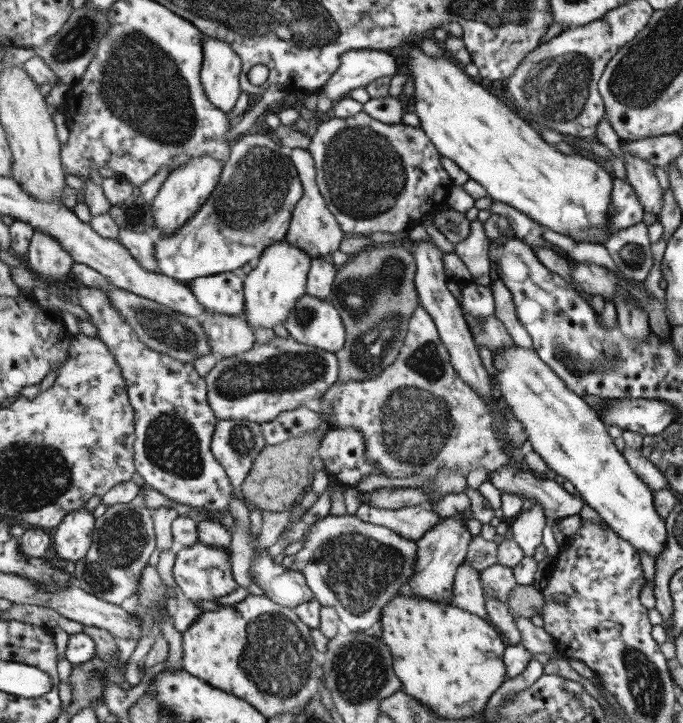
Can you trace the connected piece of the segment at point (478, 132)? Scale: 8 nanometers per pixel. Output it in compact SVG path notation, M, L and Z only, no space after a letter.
M412 45L406 62L408 74L416 85L413 112L441 156L455 162L471 179L483 184L492 200L512 206L541 227L545 226L576 242L605 245L614 234L609 220L612 218L611 198L615 178L608 166L590 155L560 152L556 146L543 140L524 116L511 112L495 94L484 90L478 79L467 76L462 65L447 53L439 58L429 58L417 45Z

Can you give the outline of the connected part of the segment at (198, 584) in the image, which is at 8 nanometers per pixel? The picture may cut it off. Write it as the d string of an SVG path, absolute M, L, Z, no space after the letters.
M201 541L187 548L177 548L174 562L174 578L183 592L183 597L197 603L200 600L216 600L237 590L238 581L234 578L232 549L208 546Z

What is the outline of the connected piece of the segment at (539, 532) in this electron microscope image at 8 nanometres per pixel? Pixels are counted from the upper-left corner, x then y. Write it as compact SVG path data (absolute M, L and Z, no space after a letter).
M534 502L529 511L522 513L514 520L509 528L509 538L523 548L526 556L533 556L537 546L543 545L545 526L547 526L545 510Z

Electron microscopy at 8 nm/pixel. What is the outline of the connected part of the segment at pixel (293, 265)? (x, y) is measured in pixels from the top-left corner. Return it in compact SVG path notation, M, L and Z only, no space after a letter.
M285 238L267 247L263 256L253 265L253 269L243 277L246 297L244 316L253 330L255 327L273 330L273 326L285 324L289 311L307 294L311 255Z

